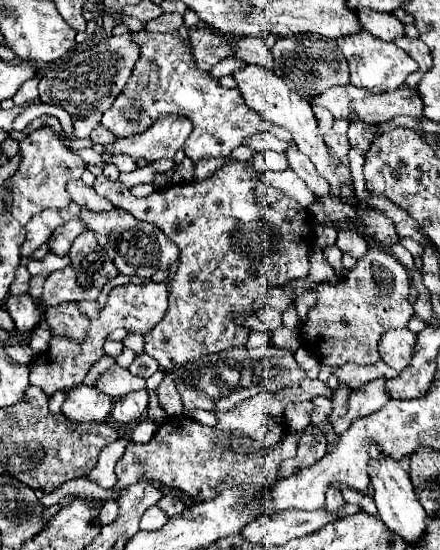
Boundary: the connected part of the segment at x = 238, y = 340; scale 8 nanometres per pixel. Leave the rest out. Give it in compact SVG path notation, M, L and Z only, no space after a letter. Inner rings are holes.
M231 160L207 180L171 184L163 190L155 190L145 198L133 196L125 184L121 184L119 180L109 182L105 176L97 176L93 188L99 196L111 200L117 208L131 212L139 220L153 222L181 250L179 268L169 292L169 308L163 320L153 328L153 332L145 334L145 352L153 356L161 368L165 366L173 370L189 360L197 360L199 356L243 346L249 336L249 330L237 326L231 320L233 312L257 314L259 308L267 306L265 288L269 284L289 284L297 278L309 276L311 220L307 210L301 208L297 200L285 196L275 186L263 182L261 170L257 170L249 162Z

